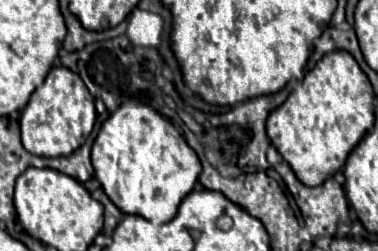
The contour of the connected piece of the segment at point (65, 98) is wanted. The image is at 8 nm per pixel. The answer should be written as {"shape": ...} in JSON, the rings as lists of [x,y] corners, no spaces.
{"shape":[[[53,67],[43,85],[35,89],[31,101],[21,113],[21,139],[31,155],[65,157],[77,151],[95,125],[95,103],[89,99],[85,83],[67,67]]]}

